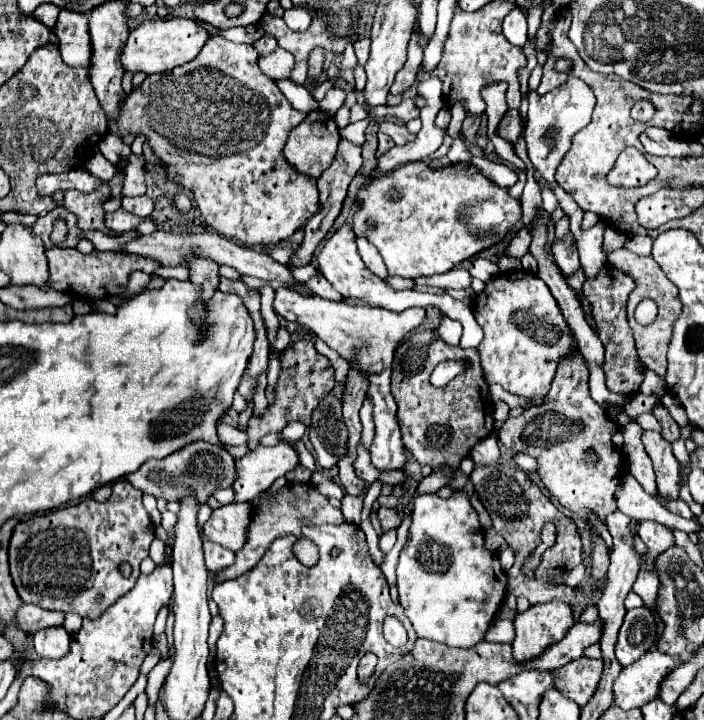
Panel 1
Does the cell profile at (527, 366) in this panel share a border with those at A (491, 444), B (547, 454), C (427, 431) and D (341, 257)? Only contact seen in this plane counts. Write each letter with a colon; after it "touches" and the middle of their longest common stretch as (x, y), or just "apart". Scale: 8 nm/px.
A: apart
B: touches (558, 370)
C: touches (480, 367)
D: touches (478, 324)

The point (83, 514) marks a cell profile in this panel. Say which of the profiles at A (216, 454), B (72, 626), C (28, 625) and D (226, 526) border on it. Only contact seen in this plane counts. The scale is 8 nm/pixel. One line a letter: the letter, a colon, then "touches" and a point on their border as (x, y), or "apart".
A: touches (132, 485)
B: touches (75, 613)
C: touches (43, 607)
D: apart

